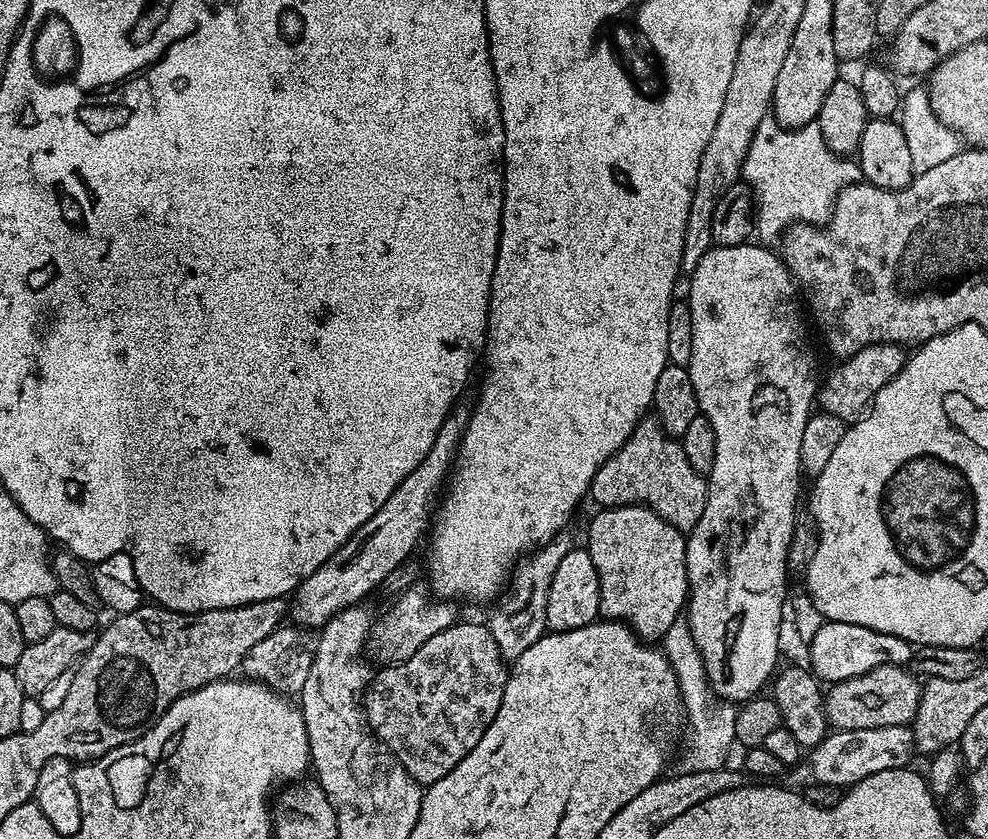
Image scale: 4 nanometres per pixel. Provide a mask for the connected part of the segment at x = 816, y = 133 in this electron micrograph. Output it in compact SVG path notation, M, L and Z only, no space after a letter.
M768 118L758 126L741 175L752 193L754 226L764 242L777 241L796 223L827 224L841 190L862 178L855 159L836 156L829 150L819 123L784 128Z

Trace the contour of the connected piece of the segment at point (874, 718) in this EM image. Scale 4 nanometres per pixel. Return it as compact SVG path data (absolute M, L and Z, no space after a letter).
M883 664L866 674L858 674L858 678L846 678L831 685L824 697L826 718L836 730L870 730L870 726L911 725L918 710L921 687L921 681L907 667Z

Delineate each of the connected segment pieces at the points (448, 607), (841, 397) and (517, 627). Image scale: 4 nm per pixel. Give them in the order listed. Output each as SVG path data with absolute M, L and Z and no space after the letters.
M417 583L406 589L391 601L388 613L377 619L372 626L370 637L370 652L373 652L382 662L401 663L410 658L420 646L425 645L439 631L457 623L455 603L444 598L437 598L423 583Z
M871 344L858 350L858 354L841 359L837 363L840 365L819 385L819 407L846 422L855 421L871 405L878 390L904 369L905 359L905 349L899 344Z
M557 538L541 544L515 565L506 591L495 601L496 609L493 610L492 617L486 620L487 628L505 661L517 660L522 650L534 646L534 642L538 642L538 638L545 635L548 627L546 598L550 595L550 578L554 578L554 570L558 570L558 562L566 558L569 547L569 541Z

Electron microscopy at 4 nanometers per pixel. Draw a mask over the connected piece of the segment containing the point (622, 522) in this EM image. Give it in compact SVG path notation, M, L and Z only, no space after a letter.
M641 503L600 508L597 513L588 524L586 547L598 570L601 613L627 624L645 642L663 641L666 630L681 619L688 599L685 533Z

